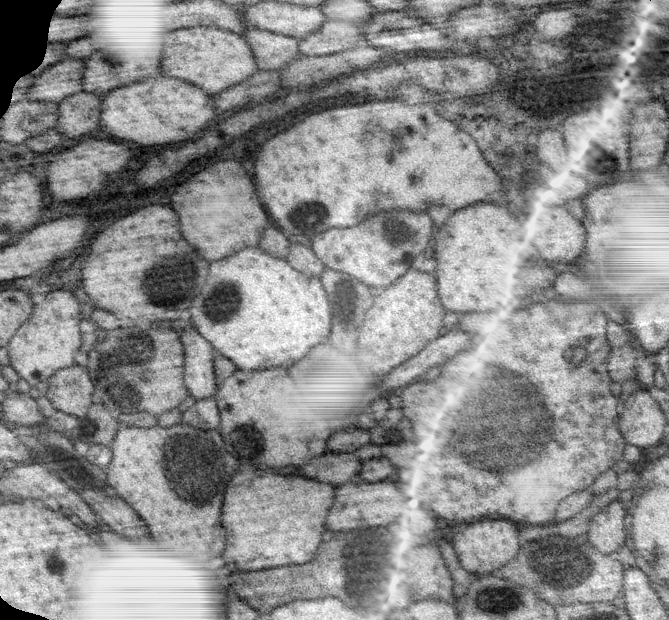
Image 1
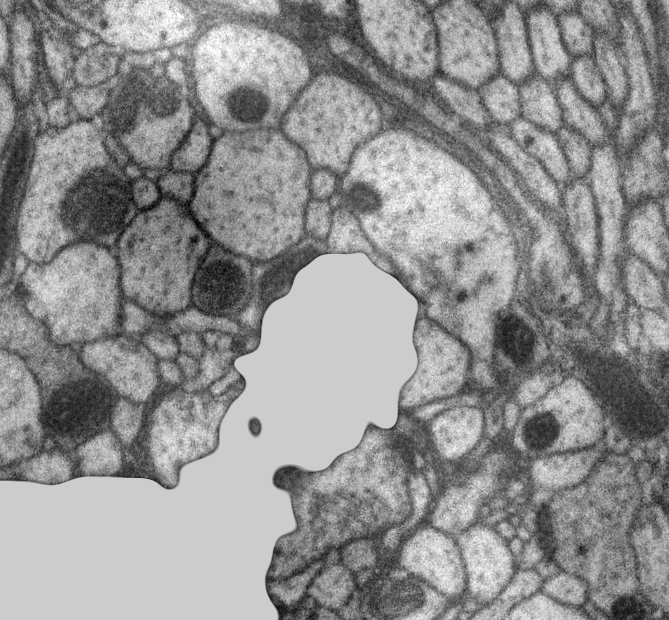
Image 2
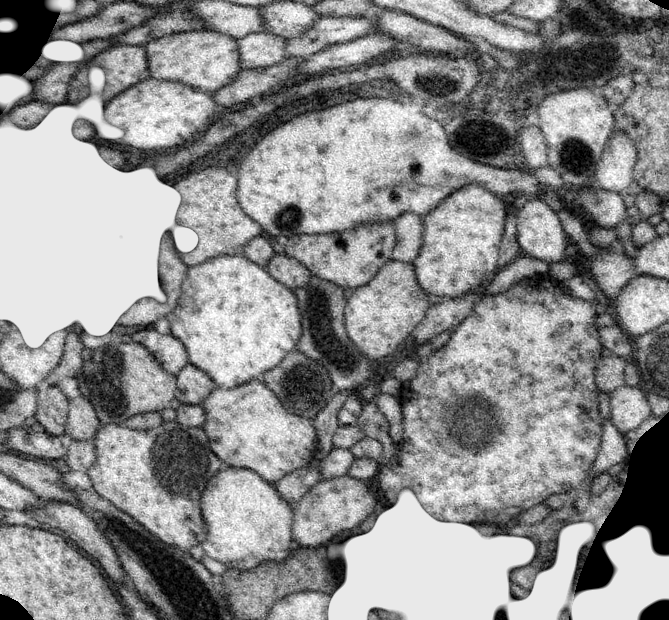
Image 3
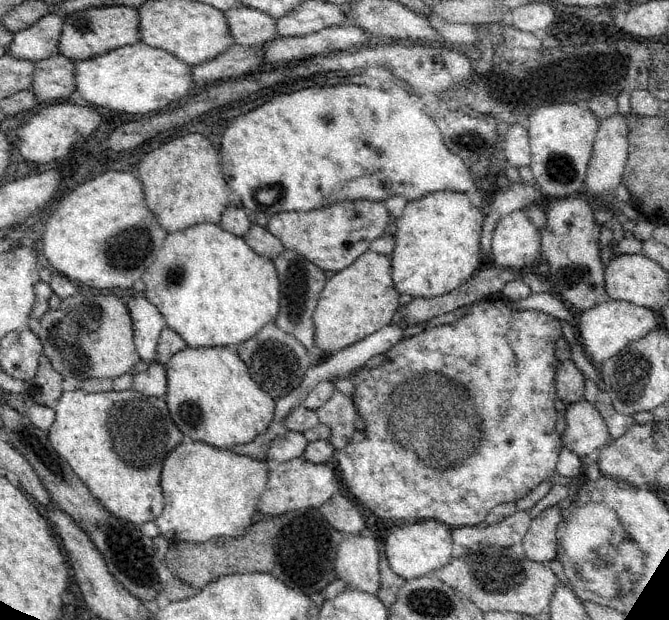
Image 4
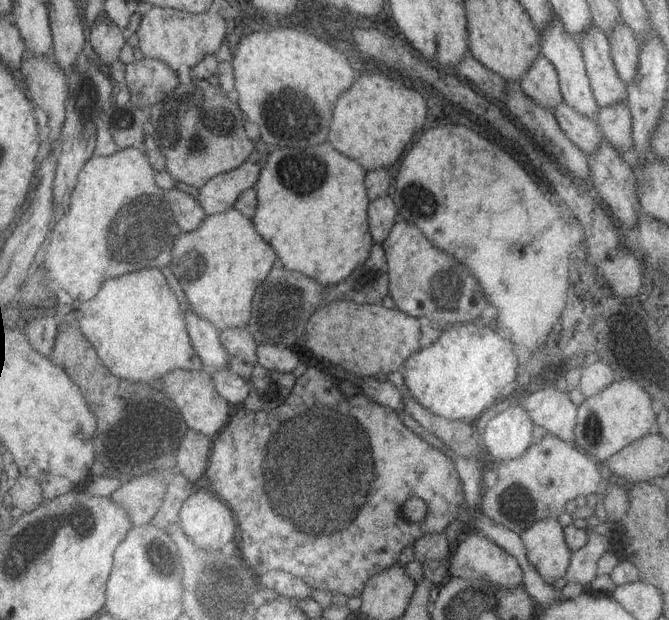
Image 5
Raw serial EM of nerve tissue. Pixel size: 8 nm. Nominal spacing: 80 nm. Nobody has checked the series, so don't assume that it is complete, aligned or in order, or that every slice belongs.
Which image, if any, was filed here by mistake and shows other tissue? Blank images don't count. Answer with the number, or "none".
none

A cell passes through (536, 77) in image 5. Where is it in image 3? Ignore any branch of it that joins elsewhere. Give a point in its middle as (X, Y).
(261, 49)

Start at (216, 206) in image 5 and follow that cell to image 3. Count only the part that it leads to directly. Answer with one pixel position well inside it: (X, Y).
(168, 350)

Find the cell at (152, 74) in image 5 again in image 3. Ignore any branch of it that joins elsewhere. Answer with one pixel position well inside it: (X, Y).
(53, 411)

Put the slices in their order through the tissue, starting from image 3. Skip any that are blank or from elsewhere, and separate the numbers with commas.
3, 2, 4, 1, 5

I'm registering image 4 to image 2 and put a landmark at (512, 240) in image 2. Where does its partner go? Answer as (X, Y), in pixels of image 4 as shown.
(385, 92)

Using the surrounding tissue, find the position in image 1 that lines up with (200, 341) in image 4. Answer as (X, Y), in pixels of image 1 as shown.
(251, 368)

